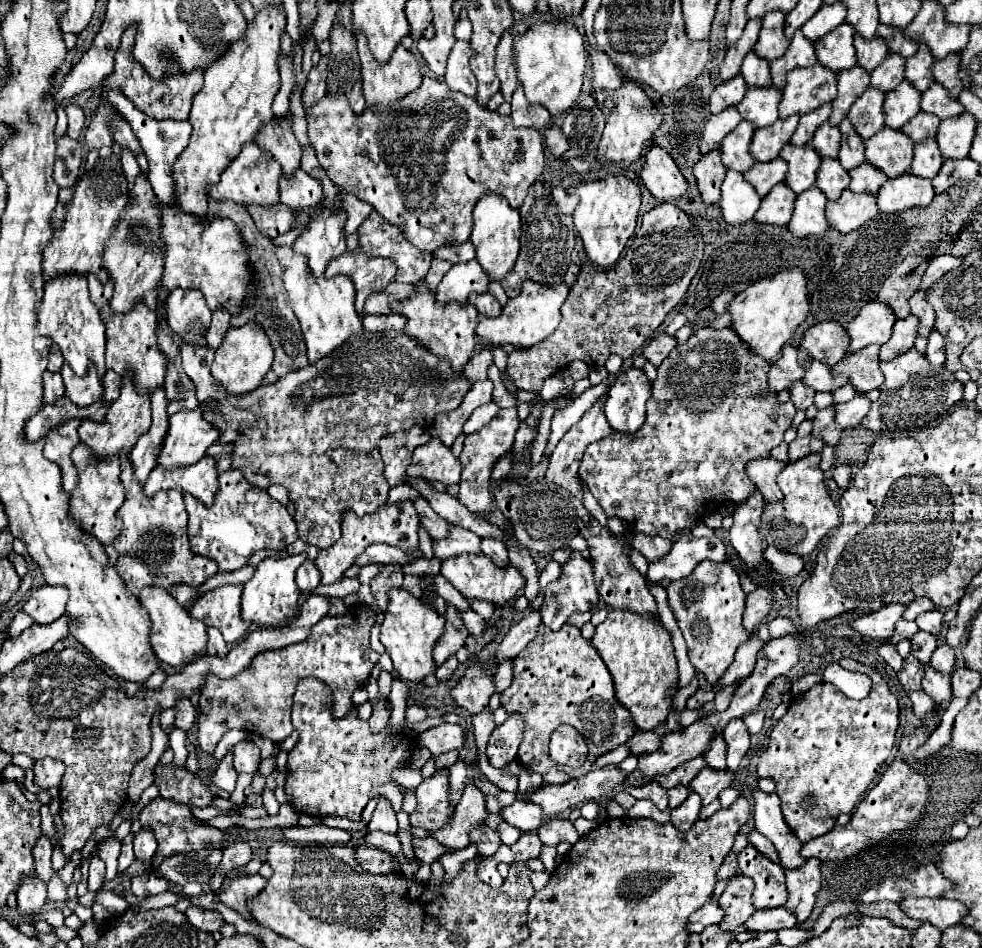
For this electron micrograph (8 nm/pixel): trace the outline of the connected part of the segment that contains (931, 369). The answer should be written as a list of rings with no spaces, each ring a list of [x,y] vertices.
[[[910,348],[904,354],[888,362],[880,362],[884,374],[884,384],[880,386],[880,398],[872,402],[868,414],[862,418],[862,426],[876,432],[910,432],[922,426],[934,424],[944,416],[954,404],[962,400],[964,384],[954,378],[946,368],[928,364],[926,356],[916,348]]]

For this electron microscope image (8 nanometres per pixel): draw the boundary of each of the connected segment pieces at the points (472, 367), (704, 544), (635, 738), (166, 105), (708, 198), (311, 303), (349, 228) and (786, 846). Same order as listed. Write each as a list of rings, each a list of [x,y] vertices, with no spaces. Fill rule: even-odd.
[[[481,350],[475,353],[464,368],[464,376],[470,383],[487,379],[488,368],[493,361],[489,350]]]
[[[684,534],[680,540],[676,540],[666,556],[662,556],[656,562],[648,564],[648,580],[660,582],[660,580],[680,580],[690,576],[690,572],[700,564],[702,560],[714,560],[724,562],[726,560],[726,548],[720,538],[694,538],[692,534]]]
[[[638,732],[638,734],[632,734],[632,738],[626,742],[628,750],[632,756],[636,754],[646,754],[646,752],[654,752],[658,746],[660,746],[660,740],[662,740],[662,734],[658,732]]]
[[[130,26],[124,34],[122,34],[122,44],[116,52],[116,66],[114,72],[104,80],[104,86],[116,86],[128,100],[134,102],[134,106],[142,112],[146,112],[150,118],[156,120],[188,120],[190,114],[190,106],[192,106],[192,98],[194,94],[202,88],[202,70],[192,70],[188,74],[178,74],[178,76],[170,76],[166,74],[162,80],[152,80],[148,76],[148,72],[144,70],[144,66],[140,66],[134,58],[132,58],[132,42],[134,42],[134,34],[136,34],[136,26]]]
[[[712,150],[712,152],[704,154],[694,164],[692,172],[696,176],[698,190],[700,190],[704,204],[718,204],[720,186],[724,182],[724,174],[726,174],[726,168],[720,162],[720,150]]]
[[[278,246],[276,258],[284,268],[282,280],[288,292],[288,304],[292,306],[294,314],[300,320],[300,328],[308,346],[310,364],[318,362],[322,356],[328,356],[352,334],[362,332],[362,320],[354,310],[354,286],[350,278],[344,278],[340,274],[336,278],[324,278],[324,276],[312,278],[308,270],[308,258],[304,258],[302,254],[296,254],[288,246]]]
[[[340,190],[340,196],[342,196],[342,202],[344,202],[344,210],[348,214],[348,220],[346,220],[346,234],[352,234],[358,230],[358,226],[364,222],[364,218],[374,210],[370,204],[358,200],[356,196]]]
[[[752,788],[752,798],[754,798],[754,828],[774,844],[782,868],[786,870],[800,868],[806,862],[806,858],[800,856],[802,844],[782,818],[780,798],[774,792],[768,794],[762,792],[760,788]]]

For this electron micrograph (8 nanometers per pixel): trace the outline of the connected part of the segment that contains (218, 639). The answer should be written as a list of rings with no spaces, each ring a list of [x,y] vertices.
[[[208,628],[208,648],[206,652],[210,656],[218,656],[218,658],[224,658],[228,654],[228,644],[224,642],[222,634],[216,630],[216,628]]]

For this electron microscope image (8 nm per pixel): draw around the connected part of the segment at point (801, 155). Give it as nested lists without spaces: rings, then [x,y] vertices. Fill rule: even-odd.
[[[788,144],[780,152],[780,158],[788,164],[786,184],[794,194],[808,190],[816,180],[816,170],[820,168],[820,156],[812,146],[794,146]]]

